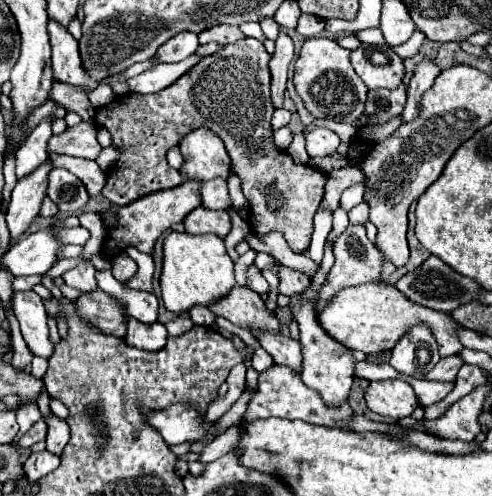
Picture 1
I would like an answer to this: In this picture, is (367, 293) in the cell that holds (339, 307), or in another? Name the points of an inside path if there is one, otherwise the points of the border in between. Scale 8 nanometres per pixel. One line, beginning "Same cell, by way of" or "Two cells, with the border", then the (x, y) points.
Same cell, by way of (355, 307)

